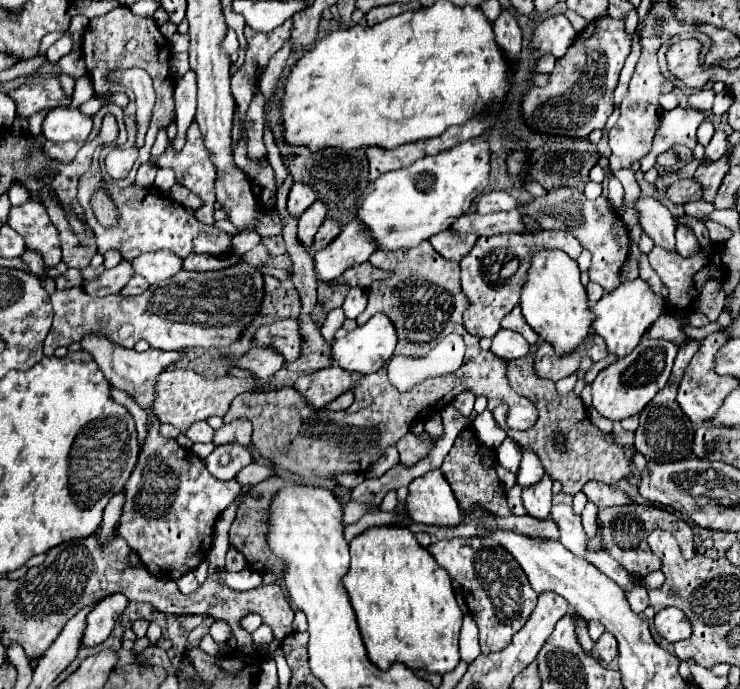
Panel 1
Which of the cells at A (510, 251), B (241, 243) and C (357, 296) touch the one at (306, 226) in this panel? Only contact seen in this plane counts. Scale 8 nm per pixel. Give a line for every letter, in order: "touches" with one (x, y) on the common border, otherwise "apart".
A: apart
B: apart
C: apart

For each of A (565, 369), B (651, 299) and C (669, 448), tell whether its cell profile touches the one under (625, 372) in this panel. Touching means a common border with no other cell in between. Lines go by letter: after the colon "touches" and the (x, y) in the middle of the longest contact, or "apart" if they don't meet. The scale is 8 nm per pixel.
A: apart
B: touches (634, 348)
C: touches (665, 383)

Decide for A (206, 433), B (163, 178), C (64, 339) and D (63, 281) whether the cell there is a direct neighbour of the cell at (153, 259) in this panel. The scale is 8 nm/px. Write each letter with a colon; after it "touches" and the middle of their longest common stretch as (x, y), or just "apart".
A: apart
B: apart
C: touches (166, 278)
D: apart

